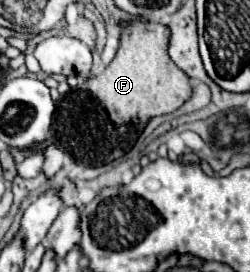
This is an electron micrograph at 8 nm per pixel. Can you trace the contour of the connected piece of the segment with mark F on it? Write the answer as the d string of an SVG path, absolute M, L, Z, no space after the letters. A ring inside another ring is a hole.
M142 20L122 22L120 48L118 48L114 60L102 72L98 72L96 76L92 76L90 80L86 80L82 84L84 90L88 90L90 94L66 94L56 102L56 112L54 112L56 146L64 152L70 152L82 164L102 166L102 164L108 164L108 162L124 156L126 150L130 150L130 146L136 142L138 134L144 130L144 126L150 118L168 114L168 112L174 112L176 108L180 108L192 96L192 88L188 84L188 76L180 68L176 68L174 62L168 58L166 48L168 48L168 28L164 24L142 22Z

